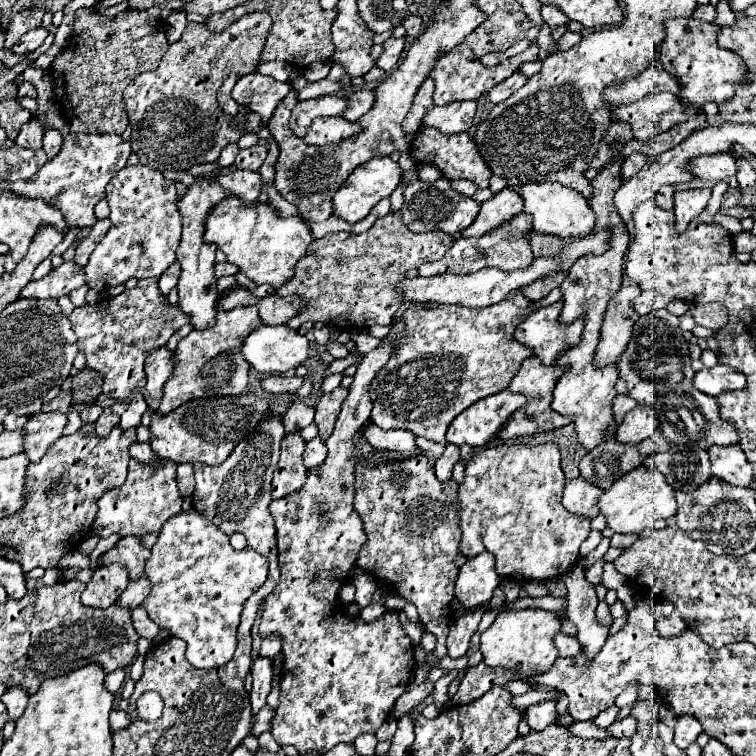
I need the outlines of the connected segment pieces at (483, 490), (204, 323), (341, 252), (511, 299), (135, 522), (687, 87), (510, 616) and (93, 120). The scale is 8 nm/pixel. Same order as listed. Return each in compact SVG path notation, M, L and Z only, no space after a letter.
M548 442L542 446L492 446L474 454L466 462L464 482L458 488L460 504L460 554L466 558L490 552L496 556L496 572L516 580L552 580L564 576L580 558L580 544L590 534L590 520L572 516L562 506L564 474L560 468L560 450Z
M218 172L198 176L194 180L194 184L188 186L186 196L178 202L178 210L182 216L182 240L180 240L180 246L176 252L178 262L182 264L182 274L180 274L180 280L176 286L178 296L180 296L178 306L184 314L190 316L190 324L196 330L204 330L204 328L210 328L216 324L216 300L218 300L218 288L216 288L216 276L214 276L216 248L214 248L214 244L206 246L202 236L204 236L206 212L210 212L210 206L218 204L226 196L226 190L214 180L218 176L220 176Z
M386 214L362 234L334 232L310 244L310 252L296 264L294 278L276 290L279 296L296 295L304 300L298 314L288 320L288 328L298 330L304 322L322 322L340 330L366 330L382 324L390 326L402 298L396 294L396 284L410 268L424 262L434 262L454 244L454 236L446 232L416 234L402 224L402 216Z
M510 292L510 296L506 296L502 302L494 304L494 306L486 306L486 308L462 308L462 306L442 306L442 304L436 306L436 308L410 306L410 308L404 312L406 332L404 332L400 344L394 348L394 352L392 352L388 364L386 364L382 370L378 370L378 376L374 376L374 380L370 382L370 400L372 400L372 404L374 404L374 408L372 408L372 422L378 424L382 430L390 430L390 428L394 428L394 430L408 430L408 432L412 432L412 434L416 434L416 436L424 436L424 438L428 438L428 440L432 440L432 442L438 442L438 444L444 444L444 446L446 446L444 434L446 434L450 422L452 422L462 410L466 410L468 406L472 406L476 400L506 390L508 384L510 384L510 380L512 380L512 376L520 370L522 360L528 358L528 356L532 356L532 350L526 348L526 346L522 346L522 344L518 344L518 342L514 340L514 336L512 336L512 334L514 334L514 328L516 328L532 310L534 310L532 302L526 300L526 296L522 296L522 292Z
M130 460L130 472L126 482L120 488L108 490L98 500L98 512L92 524L92 532L100 538L108 538L112 534L124 536L144 536L150 532L160 532L162 524L180 514L182 496L176 486L176 464L172 460L160 460L160 466L144 464L138 460Z
M694 18L666 22L666 38L660 46L660 62L664 70L678 80L678 98L682 100L682 104L702 108L708 102L726 102L734 96L734 86L746 74L746 64L742 64L742 60L734 52L718 48L716 32L716 24L700 22Z
M540 608L526 610L502 610L494 624L480 636L480 650L488 666L502 666L514 670L522 676L536 676L546 672L558 658L558 650L552 642L554 634L560 630L562 622L554 612Z
M90 8L76 10L70 44L50 66L54 96L70 120L70 130L120 136L128 128L128 114L122 106L122 88L138 74L158 68L166 50L166 24L146 10L128 8L118 16L104 16Z

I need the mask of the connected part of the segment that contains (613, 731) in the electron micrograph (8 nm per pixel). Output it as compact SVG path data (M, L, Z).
M632 716L622 718L622 720L614 722L612 726L608 726L608 734L612 738L626 738L626 736L630 738L630 736L634 736L634 732L636 732L636 720Z

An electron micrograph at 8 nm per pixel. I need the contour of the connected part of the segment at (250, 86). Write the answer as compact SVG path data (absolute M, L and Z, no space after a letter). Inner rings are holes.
M250 72L236 82L232 98L238 104L248 106L252 112L256 112L266 126L270 122L270 116L274 114L274 108L286 98L288 92L288 82L278 82L260 72Z

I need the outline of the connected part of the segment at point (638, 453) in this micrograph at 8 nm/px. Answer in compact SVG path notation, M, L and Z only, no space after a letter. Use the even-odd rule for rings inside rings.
M660 428L642 444L620 444L616 440L608 440L598 444L580 460L580 476L590 484L608 490L626 472L638 468L644 458L666 452L668 448L670 442L664 440Z

